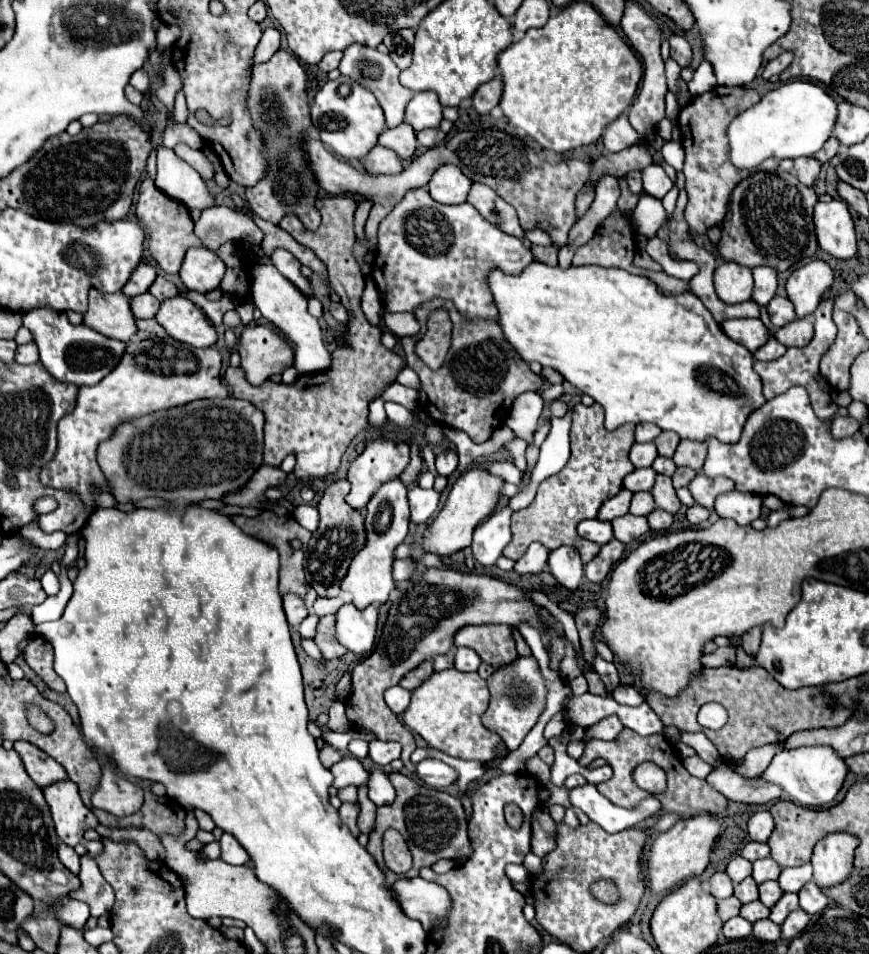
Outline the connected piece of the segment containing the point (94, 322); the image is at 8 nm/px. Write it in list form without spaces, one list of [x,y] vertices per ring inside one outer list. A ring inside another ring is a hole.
[[[96,289],[90,291],[90,307],[84,313],[84,325],[102,333],[108,339],[128,343],[136,333],[134,315],[128,307],[130,299],[122,293],[104,295]]]

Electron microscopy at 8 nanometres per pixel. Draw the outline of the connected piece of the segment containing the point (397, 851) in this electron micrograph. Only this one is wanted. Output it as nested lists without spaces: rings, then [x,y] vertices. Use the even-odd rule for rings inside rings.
[[[388,829],[384,833],[384,861],[388,867],[402,875],[412,867],[412,855],[406,847],[406,841],[394,829]]]

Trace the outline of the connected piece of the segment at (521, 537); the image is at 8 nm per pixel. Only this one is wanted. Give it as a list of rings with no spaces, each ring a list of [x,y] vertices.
[[[582,403],[574,405],[570,445],[572,455],[564,469],[538,485],[536,499],[522,511],[512,513],[512,541],[504,547],[504,557],[518,561],[532,541],[540,541],[548,549],[562,545],[572,545],[580,551],[584,563],[596,557],[600,545],[588,539],[582,539],[576,531],[582,519],[592,519],[598,515],[598,509],[606,499],[612,499],[620,489],[624,477],[634,471],[628,453],[634,445],[634,423],[626,423],[616,431],[606,431],[602,423],[602,407],[598,403],[586,407]]]

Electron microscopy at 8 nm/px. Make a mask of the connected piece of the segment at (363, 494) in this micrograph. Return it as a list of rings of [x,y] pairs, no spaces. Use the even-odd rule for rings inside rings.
[[[382,439],[368,443],[366,449],[354,459],[354,463],[348,469],[348,481],[350,481],[352,489],[346,495],[346,503],[356,511],[364,511],[364,507],[372,499],[372,495],[386,481],[400,477],[402,471],[408,467],[408,463],[410,463],[410,447],[406,443],[394,443],[394,441],[382,441]]]

